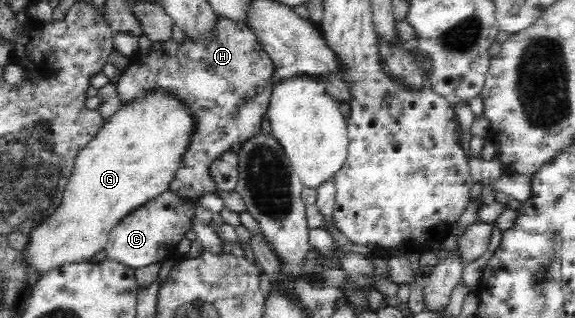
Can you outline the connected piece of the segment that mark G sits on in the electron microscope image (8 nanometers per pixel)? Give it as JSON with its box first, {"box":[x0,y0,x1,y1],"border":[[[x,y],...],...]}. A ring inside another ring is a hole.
{"box":[25,88,197,275],"border":[[[154,88],[123,102],[77,154],[57,211],[29,233],[31,243],[25,249],[29,264],[33,264],[41,275],[49,268],[61,264],[90,260],[105,249],[109,232],[123,218],[169,190],[169,183],[175,179],[195,133],[197,124],[191,108],[171,90]]]}

